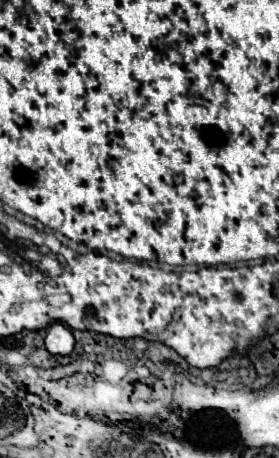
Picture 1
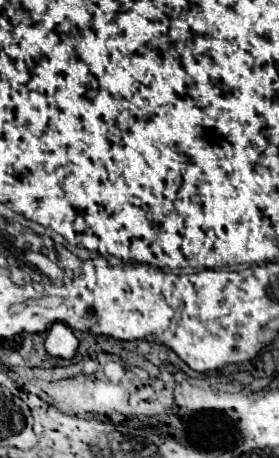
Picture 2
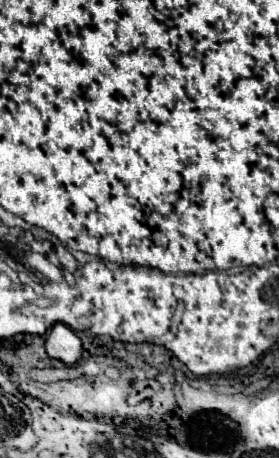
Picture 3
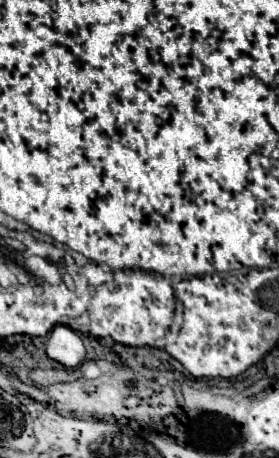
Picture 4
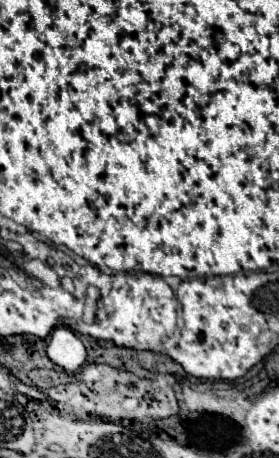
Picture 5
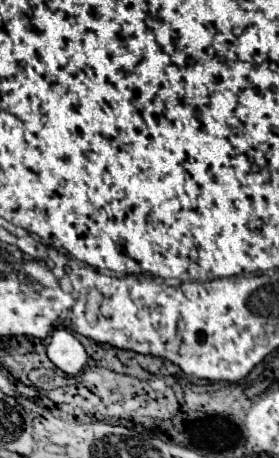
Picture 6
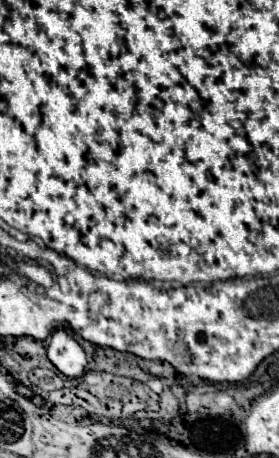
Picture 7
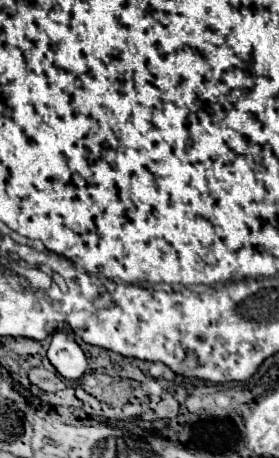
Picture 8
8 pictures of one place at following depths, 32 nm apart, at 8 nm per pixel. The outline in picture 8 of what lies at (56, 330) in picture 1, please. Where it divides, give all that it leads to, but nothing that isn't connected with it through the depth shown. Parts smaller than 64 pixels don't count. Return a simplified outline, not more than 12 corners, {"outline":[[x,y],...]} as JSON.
{"outline":[[56,332],[48,360],[66,380],[88,368],[82,348],[66,332]]}

